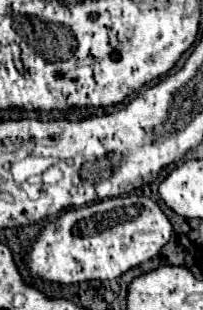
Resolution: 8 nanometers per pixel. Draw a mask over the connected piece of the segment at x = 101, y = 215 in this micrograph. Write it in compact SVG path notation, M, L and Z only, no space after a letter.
M127 195L127 197L113 197L107 201L99 201L93 205L69 209L63 213L59 219L49 221L47 227L39 233L33 251L31 251L31 273L39 275L43 281L59 283L59 285L69 285L69 283L81 283L89 279L117 279L125 271L139 267L147 263L151 257L155 257L161 247L171 239L173 235L173 225L167 219L167 215L161 211L161 207L149 199L149 197L137 197L137 195Z

